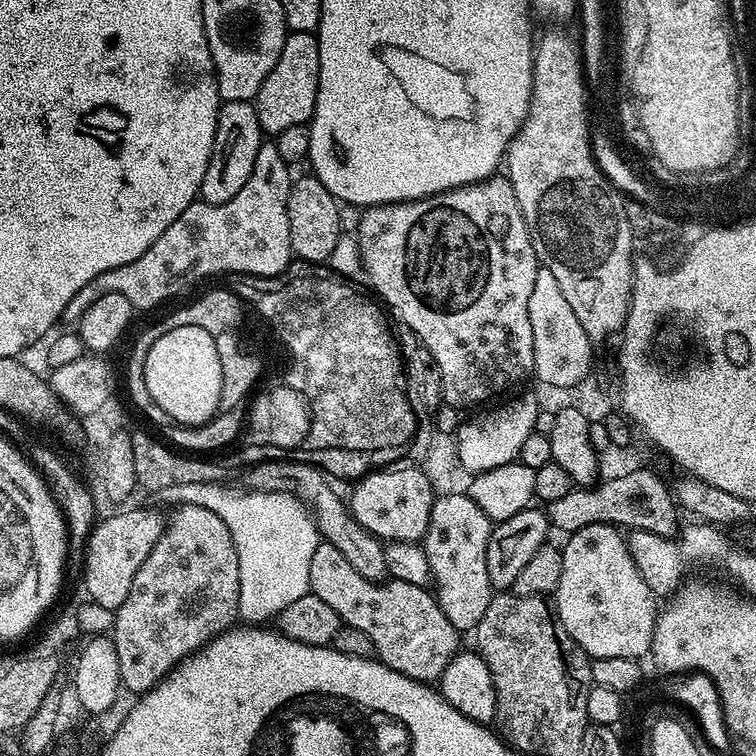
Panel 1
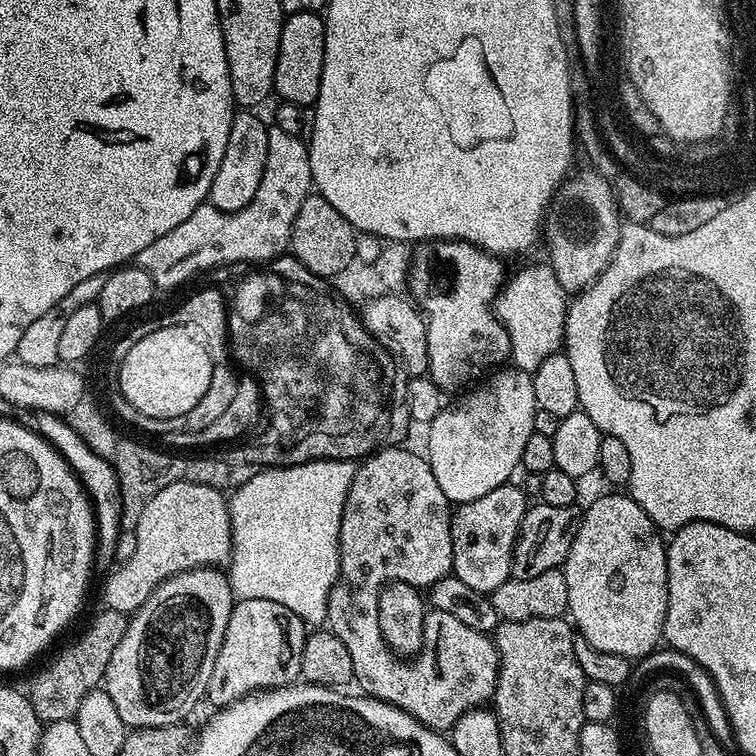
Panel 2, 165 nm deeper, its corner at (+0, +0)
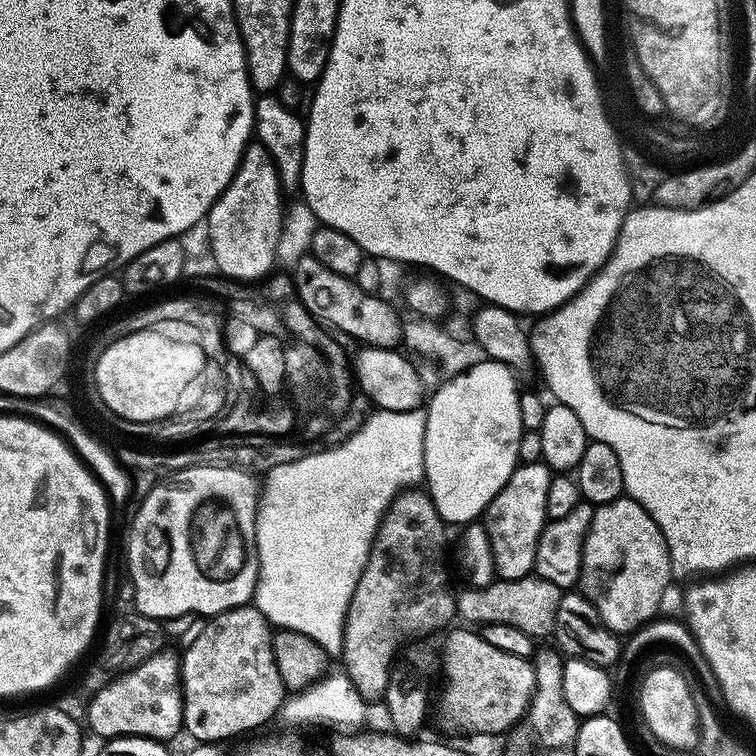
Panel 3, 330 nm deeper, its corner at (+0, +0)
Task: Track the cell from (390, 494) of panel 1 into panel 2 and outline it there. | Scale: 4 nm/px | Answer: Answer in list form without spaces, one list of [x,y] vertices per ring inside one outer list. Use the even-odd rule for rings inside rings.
[[[408,446],[399,447],[381,447],[372,453],[357,467],[354,478],[350,482],[350,490],[346,494],[346,506],[342,510],[342,526],[340,527],[340,576],[334,582],[334,586],[330,590],[330,598],[328,599],[328,618],[327,627],[338,638],[342,638],[342,642],[346,645],[346,651],[350,653],[350,659],[354,661],[354,680],[358,685],[359,691],[366,696],[373,696],[379,700],[390,702],[394,706],[398,706],[402,710],[406,710],[414,718],[418,718],[427,728],[433,728],[435,732],[444,734],[454,727],[458,722],[458,718],[462,718],[462,714],[469,708],[478,708],[487,705],[489,701],[495,697],[496,683],[498,682],[498,670],[500,669],[500,659],[498,658],[498,650],[496,649],[493,637],[491,635],[479,632],[478,630],[470,630],[470,626],[466,626],[462,622],[458,622],[458,618],[453,618],[451,614],[438,612],[435,610],[425,611],[424,614],[424,637],[422,638],[422,646],[420,653],[409,659],[407,662],[401,662],[396,655],[384,644],[384,639],[380,633],[378,626],[378,598],[380,597],[380,589],[386,584],[392,583],[393,580],[398,582],[406,582],[410,586],[421,590],[431,589],[443,578],[449,575],[452,570],[452,514],[453,509],[450,502],[446,498],[446,494],[442,494],[442,486],[438,486],[438,478],[434,478],[434,470],[429,466],[427,459],[423,455],[420,456],[416,452],[411,452]]]

